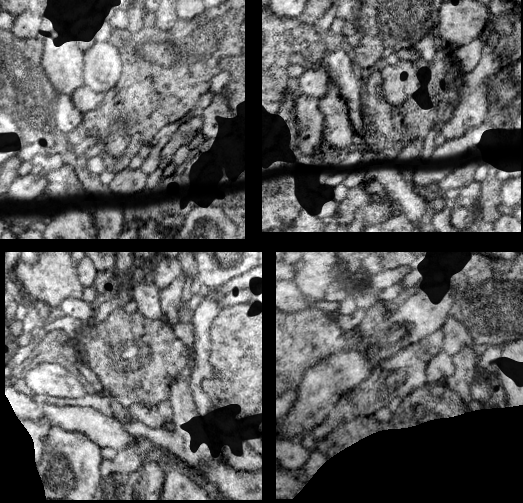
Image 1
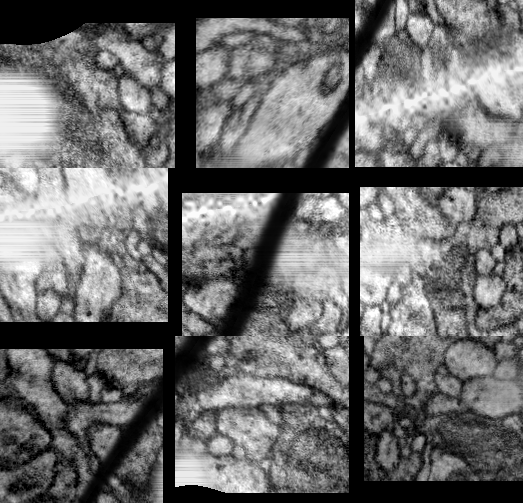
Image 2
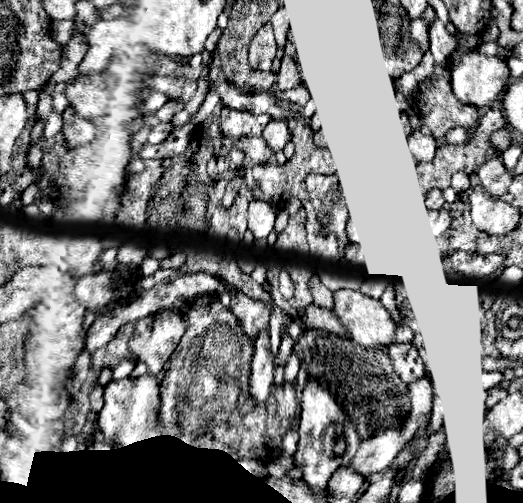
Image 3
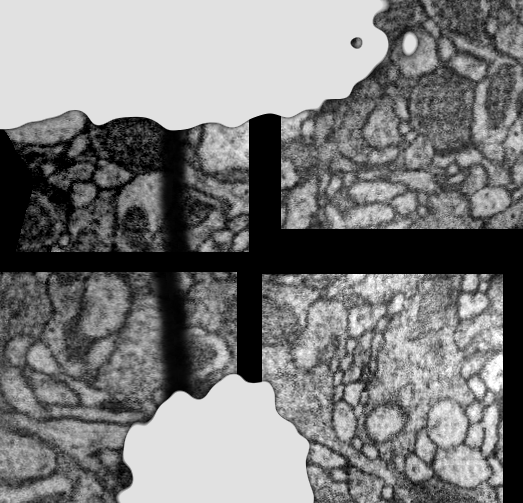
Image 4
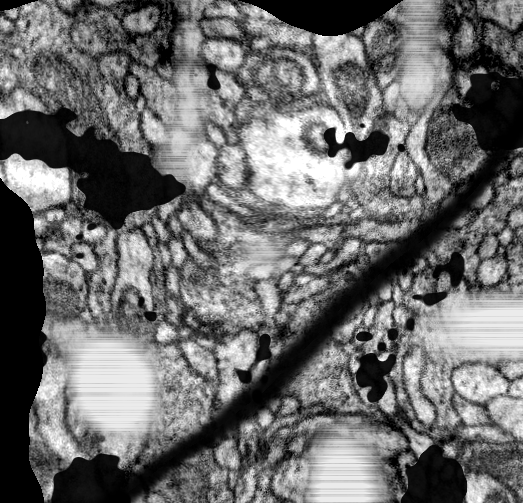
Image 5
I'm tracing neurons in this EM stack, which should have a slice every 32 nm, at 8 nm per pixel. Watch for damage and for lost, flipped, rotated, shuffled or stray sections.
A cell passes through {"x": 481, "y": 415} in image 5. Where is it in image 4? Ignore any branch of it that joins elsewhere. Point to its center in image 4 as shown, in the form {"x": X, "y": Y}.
{"x": 425, "y": 449}

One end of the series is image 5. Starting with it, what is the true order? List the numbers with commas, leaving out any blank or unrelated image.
5, 3, 2, 1, 4

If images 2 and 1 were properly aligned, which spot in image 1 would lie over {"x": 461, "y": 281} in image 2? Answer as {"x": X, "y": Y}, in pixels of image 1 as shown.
{"x": 203, "y": 25}

